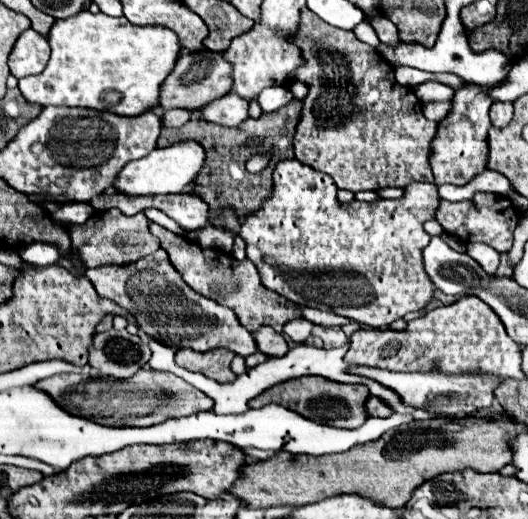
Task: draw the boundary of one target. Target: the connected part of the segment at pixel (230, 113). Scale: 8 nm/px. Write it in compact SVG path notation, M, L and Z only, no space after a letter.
M230 92L210 102L202 110L202 118L220 126L238 126L242 120L248 118L248 100L242 100L242 96Z

